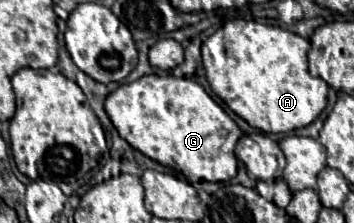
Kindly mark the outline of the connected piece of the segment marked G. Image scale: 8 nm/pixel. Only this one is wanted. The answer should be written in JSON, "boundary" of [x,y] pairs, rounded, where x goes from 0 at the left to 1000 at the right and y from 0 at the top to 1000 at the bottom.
{"boundary":[[[407,336],[316,408],[299,435],[299,507],[339,614],[379,668],[514,776],[525,803],[633,821],[667,794],[672,713],[661,704],[661,659],[684,587],[576,390],[537,354]]]}

